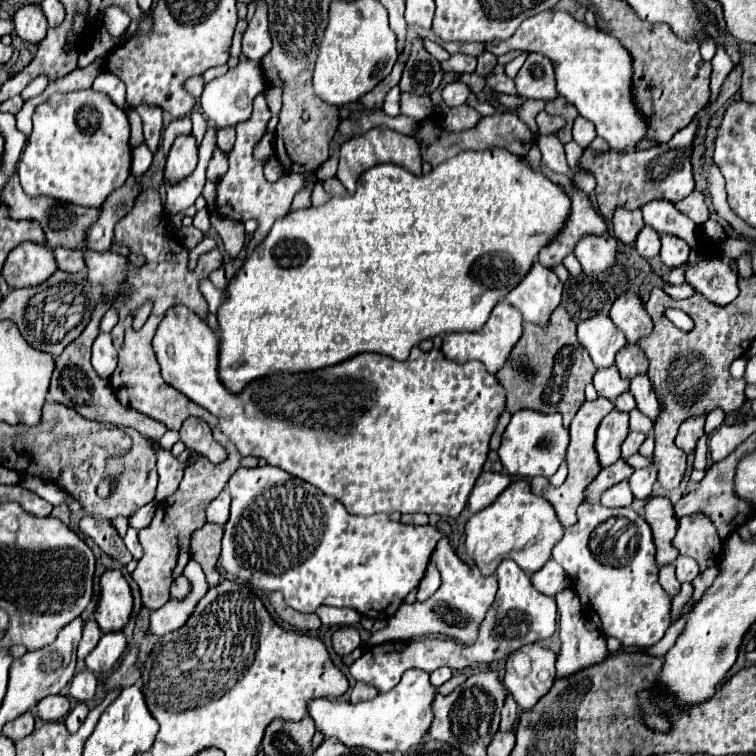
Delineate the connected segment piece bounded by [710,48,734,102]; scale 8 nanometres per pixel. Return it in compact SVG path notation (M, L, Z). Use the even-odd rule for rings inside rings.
M718 48L716 56L714 56L714 60L712 60L712 78L710 78L712 96L710 96L710 102L716 102L716 100L718 100L720 88L722 88L722 84L724 84L726 76L732 72L732 68L734 68L734 66L732 66L730 56L728 56L722 48Z

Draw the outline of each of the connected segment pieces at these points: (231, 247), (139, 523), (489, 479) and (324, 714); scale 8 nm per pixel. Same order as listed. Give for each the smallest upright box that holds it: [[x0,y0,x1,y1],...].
[[212,214,246,258],[128,500,156,530],[470,472,510,512],[308,670,436,752]]

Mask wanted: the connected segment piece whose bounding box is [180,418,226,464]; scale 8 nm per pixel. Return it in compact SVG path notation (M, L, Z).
M188 418L182 424L180 440L186 444L186 448L206 456L214 464L218 464L226 458L226 450L212 438L212 430L200 418Z

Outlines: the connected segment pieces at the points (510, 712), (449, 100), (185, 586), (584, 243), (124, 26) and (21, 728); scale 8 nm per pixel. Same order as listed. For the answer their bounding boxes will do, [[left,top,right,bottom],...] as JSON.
[[500,694,519,730],[441,81,471,108],[170,576,190,600],[574,234,616,274],[104,6,131,36],[4,712,34,742]]

